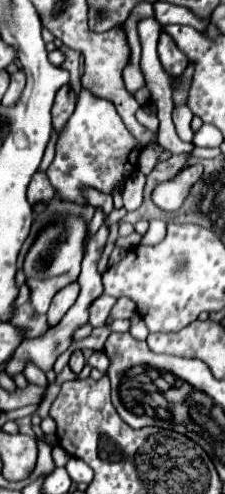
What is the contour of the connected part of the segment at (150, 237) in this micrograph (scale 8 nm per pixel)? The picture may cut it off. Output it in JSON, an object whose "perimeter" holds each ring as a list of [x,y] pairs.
{"perimeter":[[[153,220],[149,222],[149,230],[147,234],[141,238],[143,246],[155,246],[159,244],[163,238],[167,236],[167,224],[163,220]]]}

